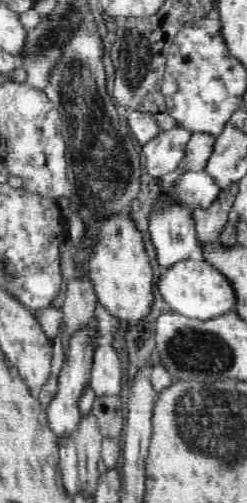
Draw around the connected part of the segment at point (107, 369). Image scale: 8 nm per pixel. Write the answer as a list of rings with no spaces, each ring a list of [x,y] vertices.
[[[107,339],[94,351],[90,387],[96,397],[118,395],[122,390],[122,364],[118,352]]]

